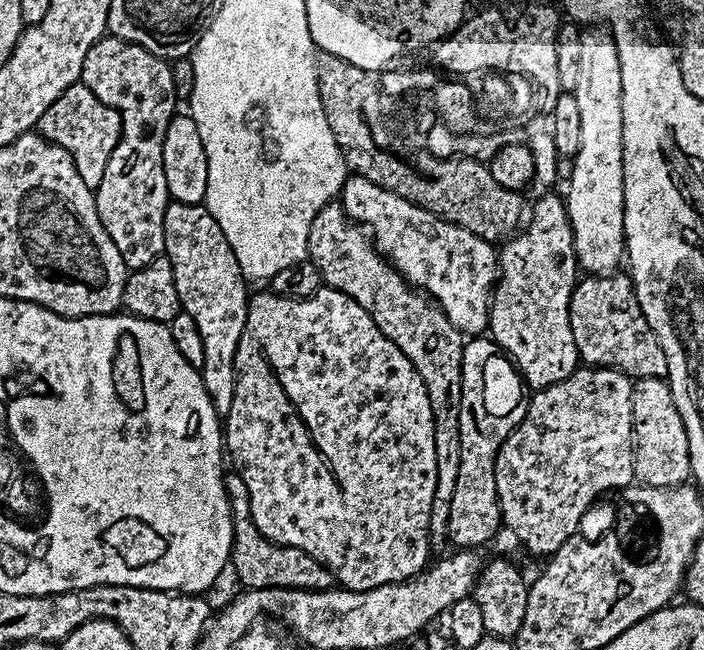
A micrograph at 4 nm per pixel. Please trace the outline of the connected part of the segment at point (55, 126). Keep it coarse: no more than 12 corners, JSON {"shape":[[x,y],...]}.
{"shape":[[77,82],[38,132],[95,190],[120,141],[120,114]]}

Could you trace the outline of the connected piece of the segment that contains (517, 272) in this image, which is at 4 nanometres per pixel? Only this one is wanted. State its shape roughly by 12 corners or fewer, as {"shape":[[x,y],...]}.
{"shape":[[561,197],[498,252],[490,336],[529,389],[578,367]]}

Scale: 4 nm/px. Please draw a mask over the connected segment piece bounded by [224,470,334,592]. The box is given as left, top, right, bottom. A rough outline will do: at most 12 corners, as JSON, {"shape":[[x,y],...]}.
{"shape":[[224,478],[231,571],[249,588],[326,592],[330,569],[254,526],[250,490]]}

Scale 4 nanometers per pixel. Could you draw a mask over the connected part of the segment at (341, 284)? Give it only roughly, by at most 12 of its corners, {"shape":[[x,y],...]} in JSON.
{"shape":[[327,204],[308,259],[410,358],[434,414],[428,530],[446,544],[462,463],[465,337]]}

